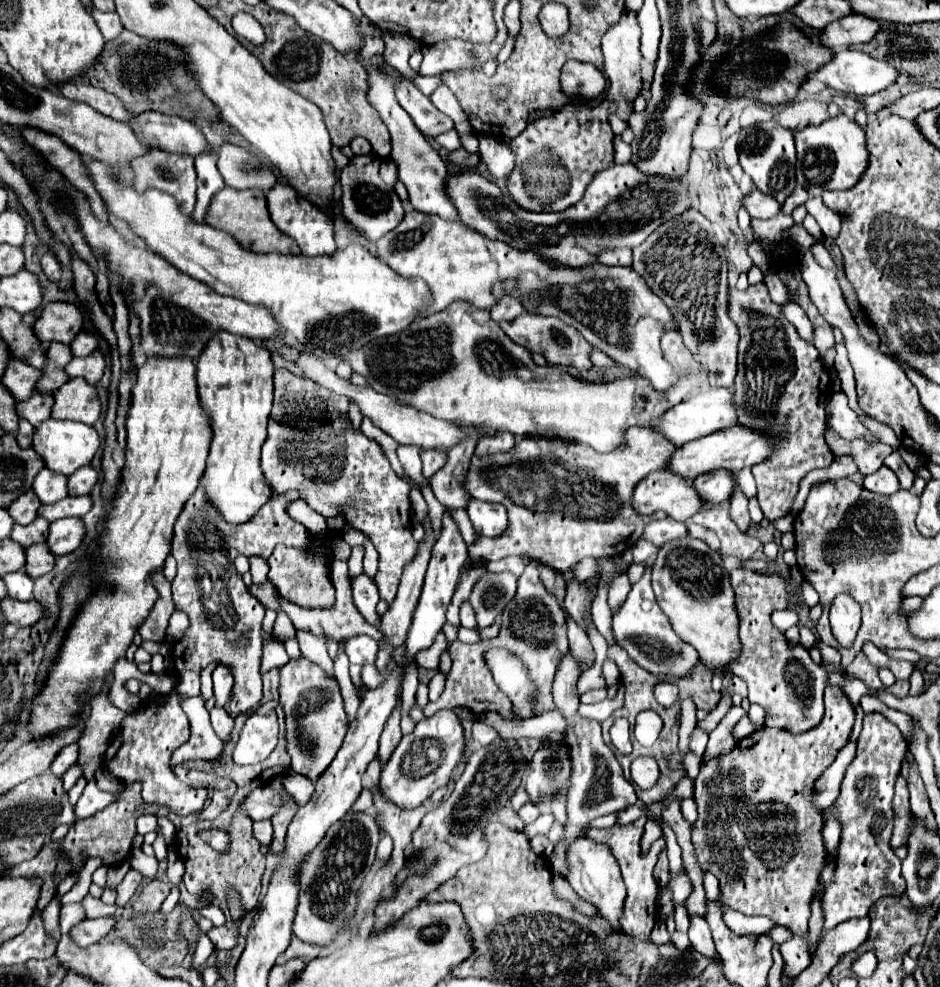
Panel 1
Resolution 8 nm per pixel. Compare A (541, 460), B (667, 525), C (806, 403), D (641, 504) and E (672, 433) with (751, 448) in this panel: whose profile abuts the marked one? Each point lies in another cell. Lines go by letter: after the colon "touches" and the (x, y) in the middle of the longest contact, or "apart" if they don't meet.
A: touches (668, 457)
B: apart
C: touches (753, 428)
D: touches (677, 475)
E: touches (707, 434)

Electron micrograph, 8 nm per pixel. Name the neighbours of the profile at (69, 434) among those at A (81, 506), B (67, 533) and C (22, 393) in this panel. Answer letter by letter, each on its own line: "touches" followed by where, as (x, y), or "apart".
A: apart
B: apart
C: apart

